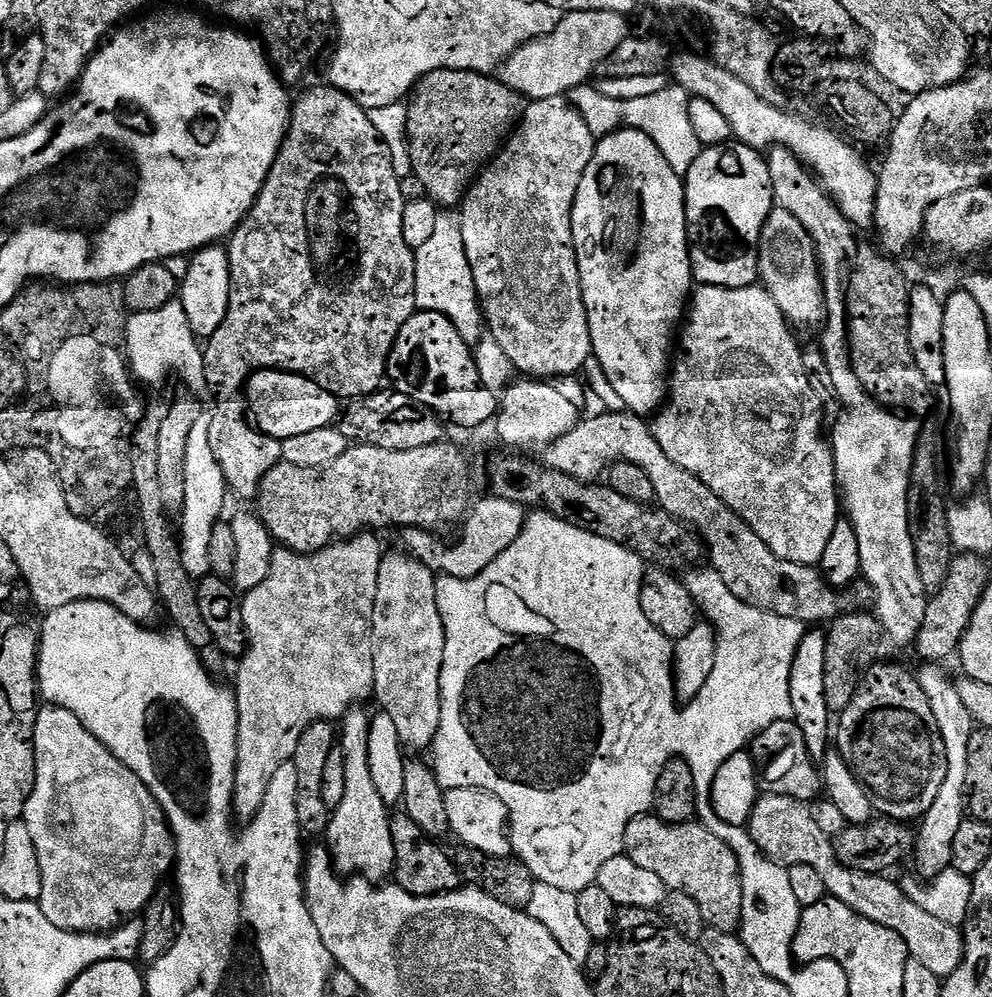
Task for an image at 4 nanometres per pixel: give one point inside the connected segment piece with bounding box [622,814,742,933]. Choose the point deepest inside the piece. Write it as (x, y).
(690, 859)

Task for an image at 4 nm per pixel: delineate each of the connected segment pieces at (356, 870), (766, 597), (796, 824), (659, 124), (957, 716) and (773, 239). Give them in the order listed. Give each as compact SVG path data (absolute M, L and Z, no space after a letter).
M363 707L351 708L338 724L338 746L346 758L346 791L342 802L331 809L326 833L326 847L332 856L332 865L345 878L367 878L373 882L384 882L393 875L396 867L394 838L390 838L390 806L382 802L382 797L374 787L374 777L370 771L370 726L372 716L364 713Z
M604 410L600 414L601 416L592 416L589 420L581 419L574 426L574 430L570 430L565 436L548 445L546 449L548 467L553 468L555 472L570 474L574 478L589 482L599 481L612 465L620 461L641 467L653 482L655 503L700 537L700 543L706 549L707 559L708 556L712 559L709 560L710 566L726 582L727 589L742 602L746 602L746 606L754 606L760 612L778 614L782 618L794 618L805 626L820 626L823 620L831 622L846 612L867 609L873 603L872 589L867 583L857 582L851 585L850 590L837 590L830 587L819 567L780 560L778 554L774 554L774 550L770 550L770 546L766 546L766 542L762 542L762 538L754 534L751 526L737 512L730 510L730 506L726 506L726 502L722 502L722 498L718 498L718 494L714 494L710 486L706 486L706 482L694 478L690 470L682 470L678 462L666 458L666 450L658 446L656 433L647 419L634 416L627 410L620 412Z
M761 795L746 827L752 835L753 842L775 864L801 864L818 870L822 882L826 882L828 895L838 898L838 902L846 902L846 906L862 914L862 918L870 918L870 922L878 922L878 926L894 930L894 934L898 934L898 938L906 942L909 957L922 962L922 966L927 966L933 974L947 978L954 974L954 970L958 970L964 957L963 931L954 926L946 926L946 922L941 922L939 918L932 917L927 910L922 910L918 902L914 902L900 889L895 879L888 880L892 878L884 874L875 876L862 870L850 870L845 866L836 856L832 837L818 830L818 825L810 815L810 807L805 801L785 796Z
M591 83L579 84L570 93L570 103L577 108L590 130L596 137L608 136L611 132L619 132L621 127L633 128L646 134L662 150L666 162L674 170L674 174L687 177L690 166L700 157L702 145L698 134L694 134L694 122L690 118L688 101L690 99L686 89L679 86L669 86L658 90L658 94L646 94L644 98L634 98L629 95L625 100L616 96L607 96L604 92L592 88Z
M932 662L925 663L923 667L924 669L918 672L918 679L926 694L926 702L930 702L930 710L934 710L934 719L938 722L938 730L946 746L946 778L942 782L942 790L938 790L938 798L934 798L930 810L926 810L926 814L919 821L914 849L916 868L921 872L919 875L931 878L952 867L954 833L966 818L964 806L966 754L974 731L974 721L970 710L966 710L966 705L962 702L962 694L958 694L955 683L951 679L948 681L947 674L940 669L943 667Z
M776 206L766 218L760 239L760 275L758 280L762 287L768 291L770 298L774 298L774 302L778 302L778 310L782 310L782 314L788 319L789 324L793 326L801 324L802 327L808 328L811 324L819 325L823 321L824 283L820 277L820 259L814 246L814 238L810 238L806 226L802 226L802 222L798 222L798 218L794 218L794 214L790 214L790 210Z

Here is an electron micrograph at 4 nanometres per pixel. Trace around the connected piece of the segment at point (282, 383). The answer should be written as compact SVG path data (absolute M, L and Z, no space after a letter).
M292 370L254 372L246 385L246 404L256 415L255 423L261 432L281 442L286 438L298 438L298 434L310 434L310 430L329 427L335 421L332 419L336 416L336 403L337 397Z

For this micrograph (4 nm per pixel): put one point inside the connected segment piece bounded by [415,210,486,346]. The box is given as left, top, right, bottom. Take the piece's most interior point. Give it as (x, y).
(444, 282)

